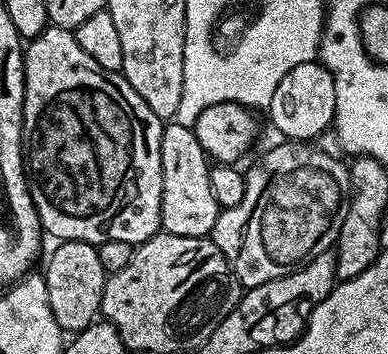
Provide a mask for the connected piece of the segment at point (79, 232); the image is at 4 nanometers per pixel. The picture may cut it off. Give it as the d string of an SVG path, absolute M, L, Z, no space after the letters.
M48 26L39 32L34 39L28 40L23 51L25 57L25 96L23 97L23 143L27 148L27 182L31 201L39 213L41 230L53 241L83 241L100 245L107 241L127 241L134 245L146 243L151 236L162 230L161 226L161 193L163 191L163 169L161 168L161 128L163 120L151 109L147 109L147 101L131 89L120 71L103 71L99 61L94 61L83 49L79 49L79 41L74 32L62 27Z

